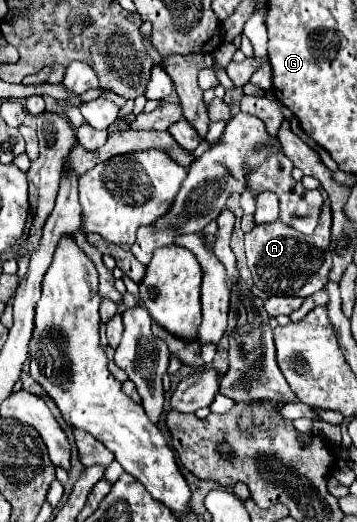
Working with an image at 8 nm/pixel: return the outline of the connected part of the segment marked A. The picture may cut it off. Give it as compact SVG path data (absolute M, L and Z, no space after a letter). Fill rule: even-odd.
M323 205L319 223L313 235L297 233L293 227L283 221L255 225L249 233L245 233L245 253L255 285L269 297L275 295L297 295L301 299L313 295L315 291L325 287L329 269L331 269L331 209Z

